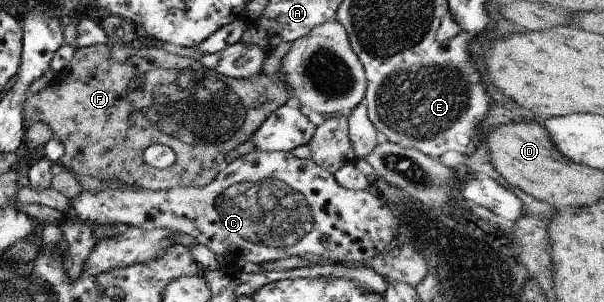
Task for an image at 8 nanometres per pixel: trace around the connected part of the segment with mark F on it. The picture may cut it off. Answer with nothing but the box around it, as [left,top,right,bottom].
[23,43,290,191]

